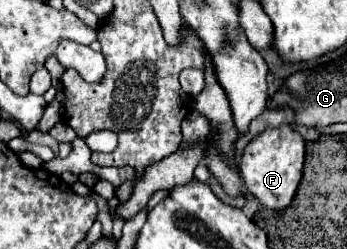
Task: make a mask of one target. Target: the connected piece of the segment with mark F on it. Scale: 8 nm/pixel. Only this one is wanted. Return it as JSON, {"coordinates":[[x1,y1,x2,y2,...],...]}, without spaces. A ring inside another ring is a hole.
{"coordinates":[[290,126,266,128,258,138,254,138,242,154,240,176,248,194,252,194,260,204,270,210,284,210,300,184,304,164,304,138]]}

